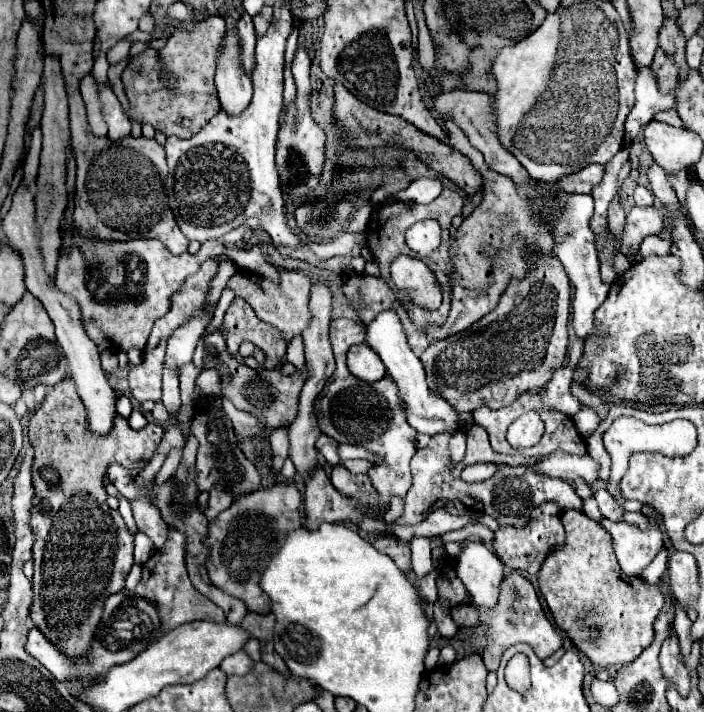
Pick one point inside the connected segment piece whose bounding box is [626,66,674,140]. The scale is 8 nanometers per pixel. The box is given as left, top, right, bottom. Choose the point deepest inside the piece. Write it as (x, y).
(649, 100)

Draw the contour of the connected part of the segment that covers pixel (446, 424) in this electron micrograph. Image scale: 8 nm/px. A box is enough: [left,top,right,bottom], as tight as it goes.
[366,310,458,436]

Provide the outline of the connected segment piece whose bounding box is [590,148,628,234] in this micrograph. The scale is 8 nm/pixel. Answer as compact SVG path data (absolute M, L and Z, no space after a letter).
M622 148L618 152L616 158L612 158L608 164L606 164L606 176L604 176L604 184L596 186L592 190L592 196L594 196L594 204L596 204L596 212L594 212L594 218L590 222L590 228L594 234L600 234L604 224L607 223L609 202L612 201L615 192L616 184L618 180L618 170L620 166L624 164L624 160L628 158L628 148Z

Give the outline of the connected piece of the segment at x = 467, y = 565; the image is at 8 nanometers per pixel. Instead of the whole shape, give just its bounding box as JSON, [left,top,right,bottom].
[456,542,504,606]

